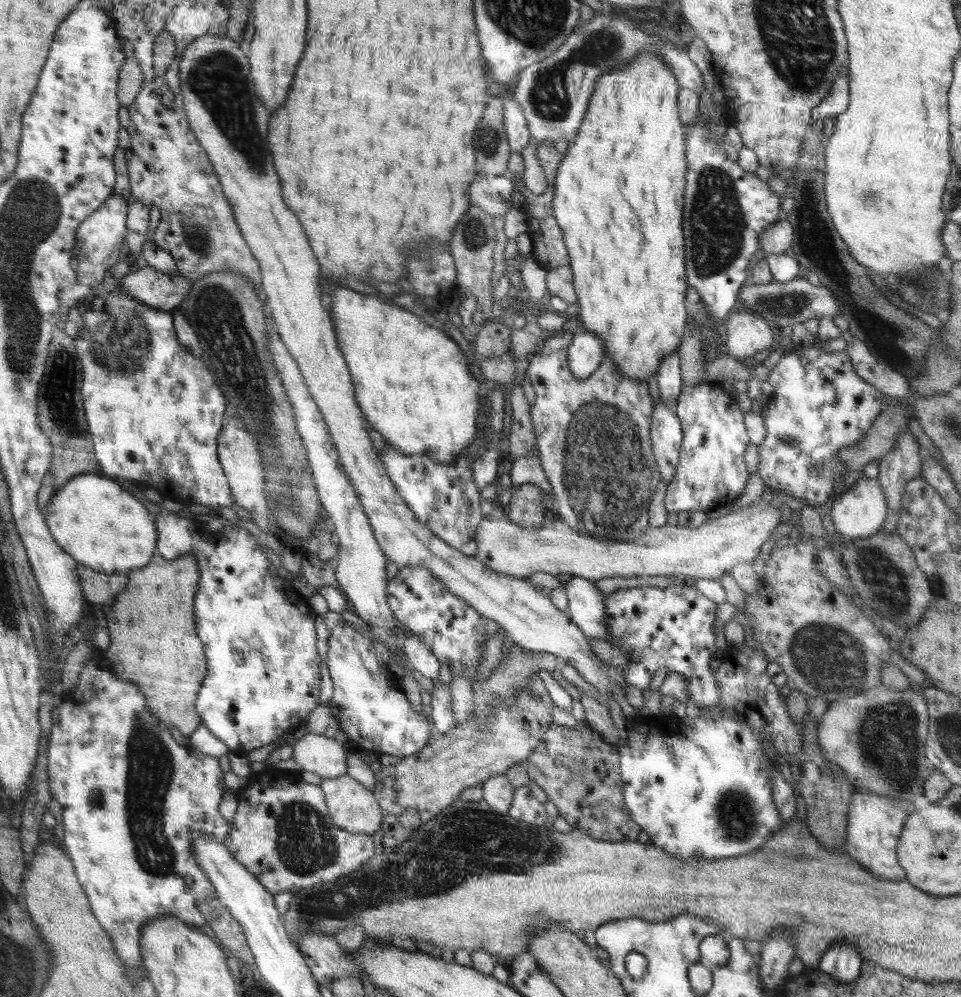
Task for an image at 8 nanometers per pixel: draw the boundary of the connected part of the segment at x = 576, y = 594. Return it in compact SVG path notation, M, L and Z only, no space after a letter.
M572 575L565 583L568 599L567 614L573 623L589 639L598 639L611 643L607 632L605 596L600 593L593 581Z

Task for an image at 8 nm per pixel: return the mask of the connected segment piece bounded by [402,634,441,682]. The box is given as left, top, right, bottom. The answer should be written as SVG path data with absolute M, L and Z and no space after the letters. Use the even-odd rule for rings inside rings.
M412 634L406 638L402 643L402 649L406 660L414 670L418 670L422 676L431 678L434 682L438 680L441 662L419 636Z

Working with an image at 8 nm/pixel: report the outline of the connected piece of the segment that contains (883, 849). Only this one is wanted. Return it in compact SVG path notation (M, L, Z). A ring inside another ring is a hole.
M852 787L849 816L846 824L844 850L868 872L888 880L905 880L905 870L898 864L897 844L903 834L908 805L892 802L888 797L878 797L866 789Z

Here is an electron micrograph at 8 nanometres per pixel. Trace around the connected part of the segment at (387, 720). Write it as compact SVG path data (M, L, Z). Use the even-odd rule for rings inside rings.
M340 622L330 631L328 639L328 668L333 682L330 699L332 716L338 722L346 739L354 740L362 750L399 756L415 755L427 746L429 736L434 735L434 724L421 712L410 708L404 692L396 688L388 670L378 662L376 648L370 638Z

